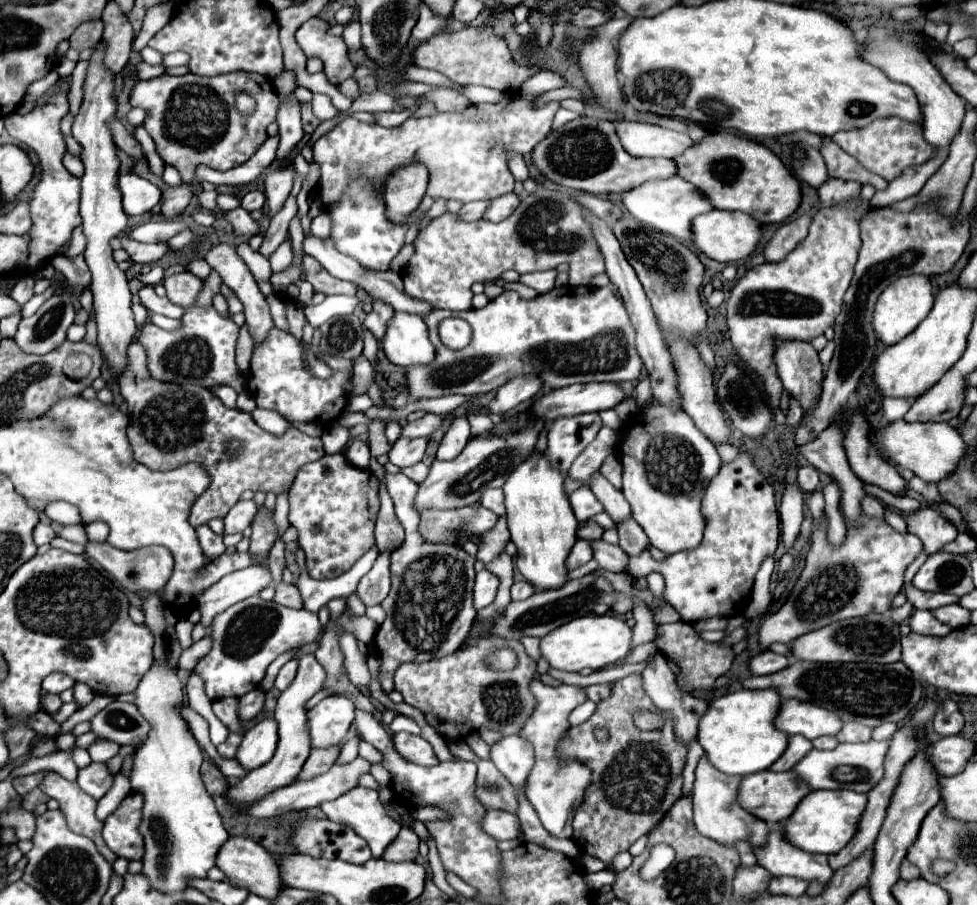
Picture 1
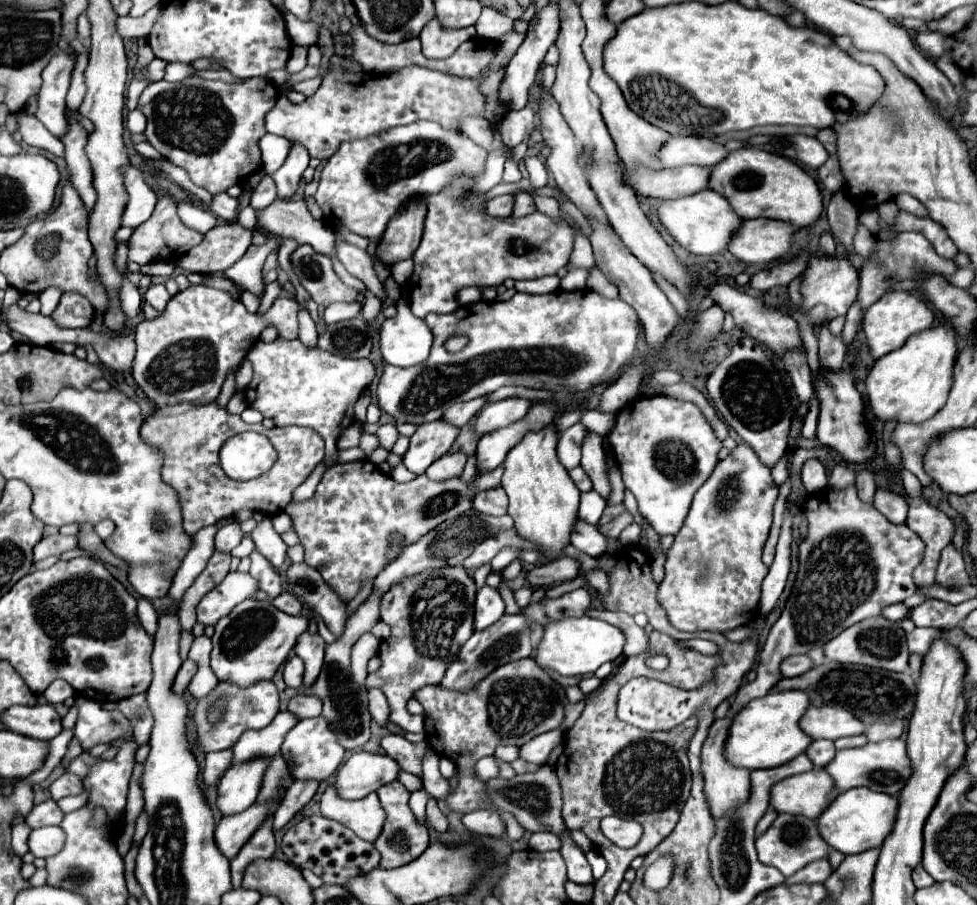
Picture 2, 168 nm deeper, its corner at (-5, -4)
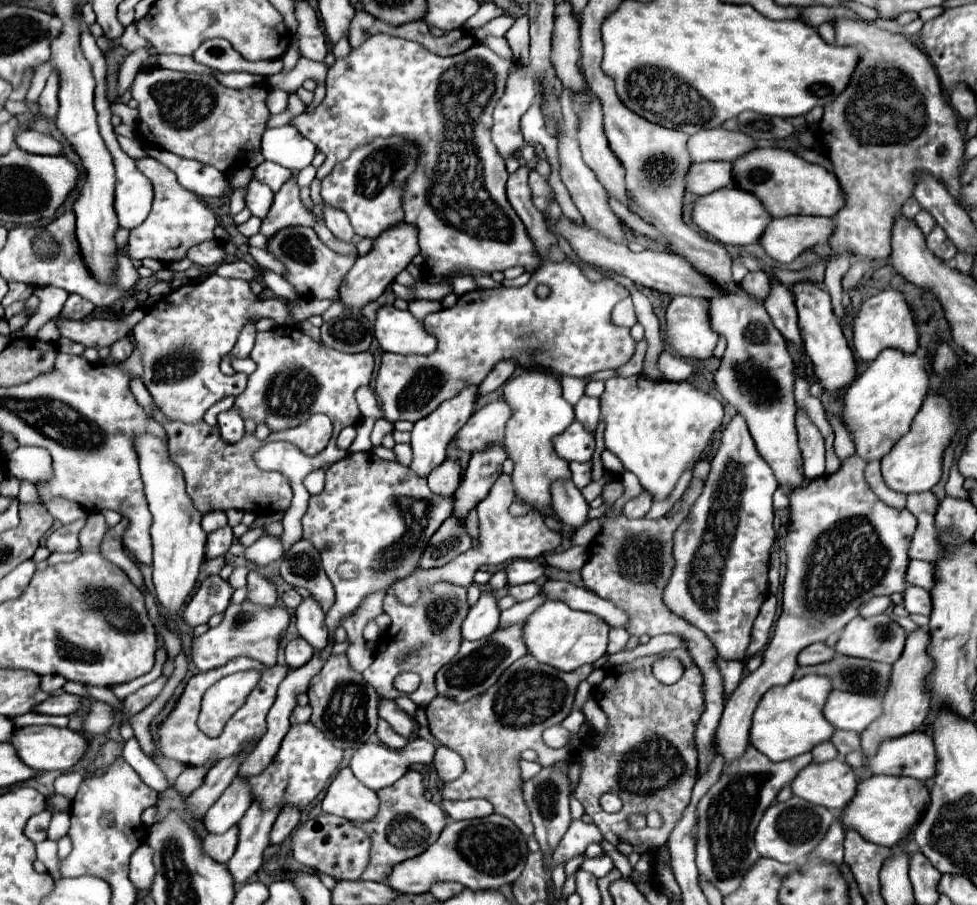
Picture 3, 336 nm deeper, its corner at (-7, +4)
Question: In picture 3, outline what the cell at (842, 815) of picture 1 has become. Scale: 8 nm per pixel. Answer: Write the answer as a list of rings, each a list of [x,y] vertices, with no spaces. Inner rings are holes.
[[[871,777],[859,783],[855,797],[843,809],[843,823],[847,829],[857,829],[863,839],[883,845],[897,847],[917,825],[925,807],[929,803],[929,787],[927,783],[915,781],[911,777]]]

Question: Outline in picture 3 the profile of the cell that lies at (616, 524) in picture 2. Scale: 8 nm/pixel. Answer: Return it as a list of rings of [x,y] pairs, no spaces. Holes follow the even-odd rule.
[[[643,489],[641,495],[637,495],[637,497],[633,497],[633,499],[629,499],[629,501],[625,503],[623,513],[625,513],[629,519],[645,517],[645,515],[649,513],[651,505],[653,505],[653,497],[651,497],[651,493],[647,493],[647,491]]]

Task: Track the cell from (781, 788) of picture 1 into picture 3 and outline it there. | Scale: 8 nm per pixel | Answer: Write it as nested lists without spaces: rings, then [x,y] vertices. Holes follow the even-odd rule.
[[[841,759],[821,765],[809,763],[791,783],[793,795],[809,803],[823,805],[831,811],[843,811],[855,797],[857,773]]]

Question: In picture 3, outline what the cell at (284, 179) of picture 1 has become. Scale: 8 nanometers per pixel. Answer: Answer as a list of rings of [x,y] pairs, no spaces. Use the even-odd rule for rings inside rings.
[[[211,239],[211,241],[205,241],[205,243],[199,243],[199,245],[191,247],[187,257],[195,265],[211,267],[211,265],[219,265],[225,259],[225,251],[223,251],[223,245],[217,239]]]

